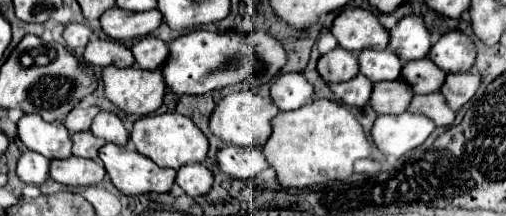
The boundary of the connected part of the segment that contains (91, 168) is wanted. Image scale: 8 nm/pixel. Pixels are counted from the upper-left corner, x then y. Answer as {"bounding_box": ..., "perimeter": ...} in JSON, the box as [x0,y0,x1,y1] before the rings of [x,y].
{"bounding_box":[49,157,105,187],"perimeter":[[[69,157],[69,159],[51,161],[49,175],[51,175],[51,179],[55,179],[57,183],[63,183],[67,187],[97,185],[105,177],[105,167],[93,159]]]}

